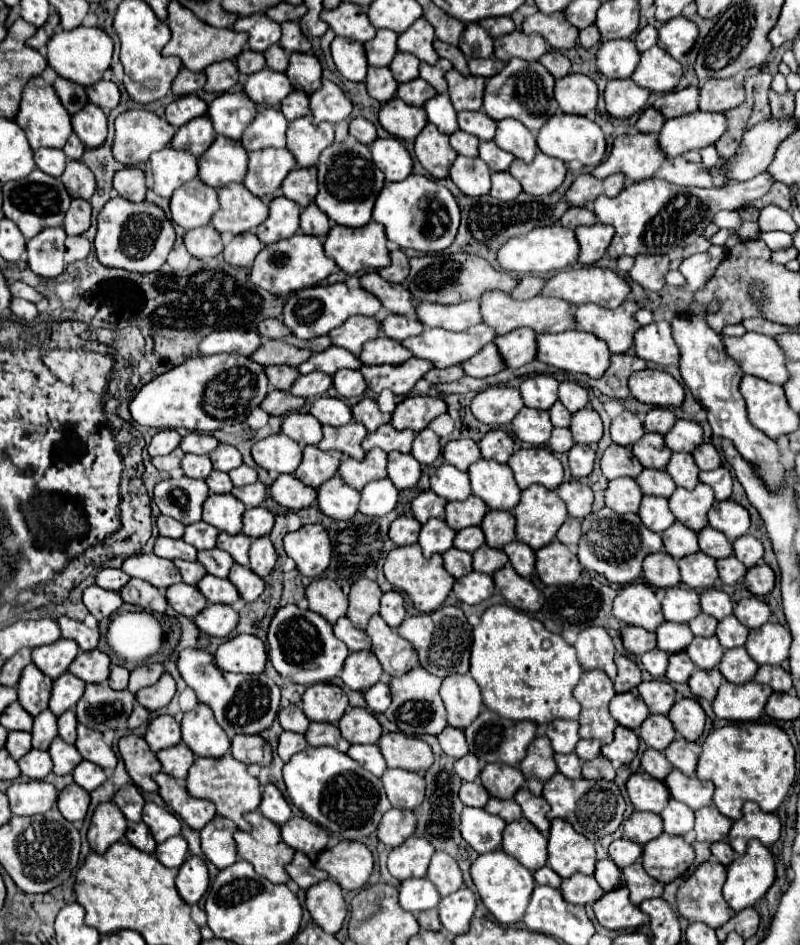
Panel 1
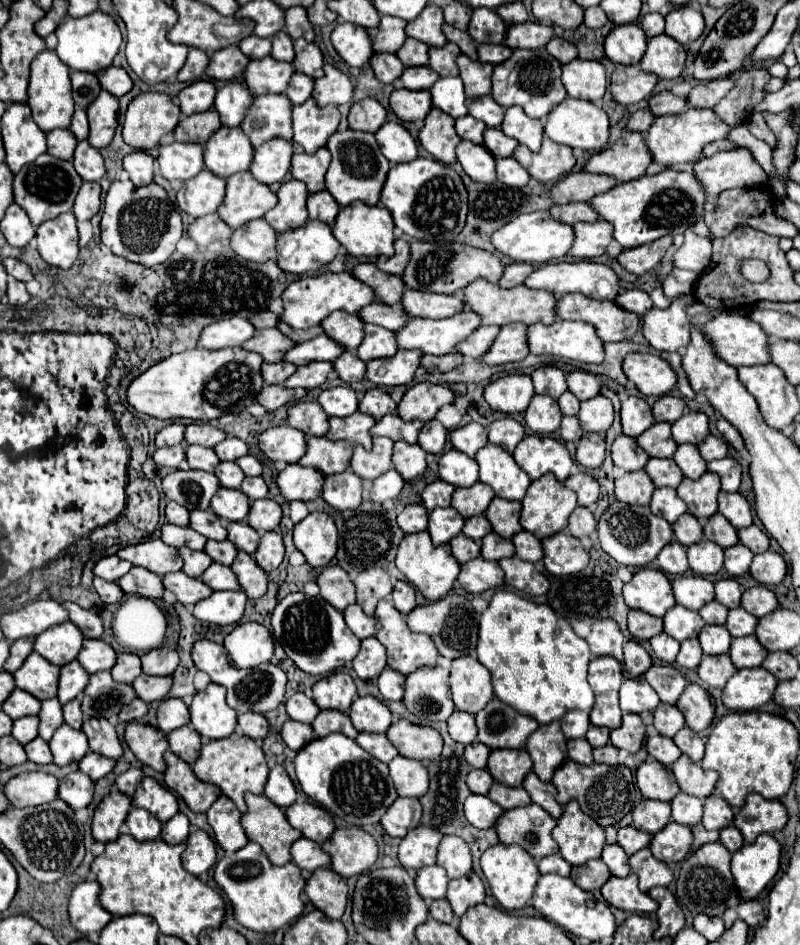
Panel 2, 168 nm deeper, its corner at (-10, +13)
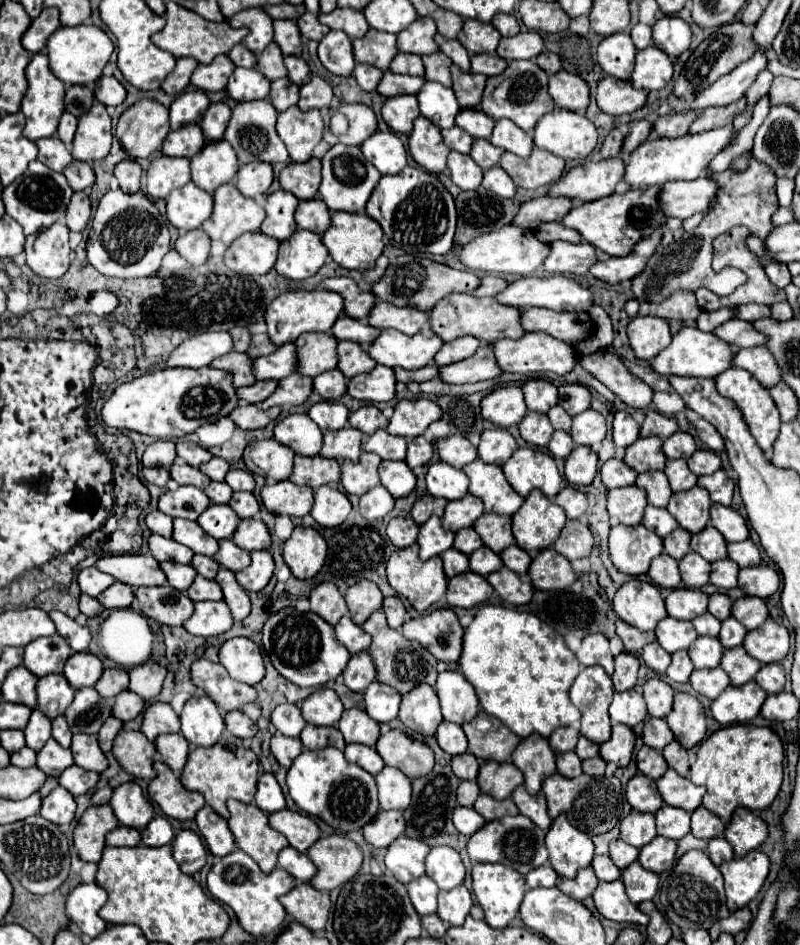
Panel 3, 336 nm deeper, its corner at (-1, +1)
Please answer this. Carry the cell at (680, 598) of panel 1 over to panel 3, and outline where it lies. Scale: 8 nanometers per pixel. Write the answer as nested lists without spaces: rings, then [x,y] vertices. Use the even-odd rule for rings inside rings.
[[[675,588],[665,598],[665,608],[671,618],[677,620],[693,620],[707,612],[707,594],[693,588]]]

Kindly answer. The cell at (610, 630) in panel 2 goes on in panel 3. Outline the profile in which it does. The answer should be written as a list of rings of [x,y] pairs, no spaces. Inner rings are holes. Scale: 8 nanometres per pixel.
[[[589,634],[579,652],[577,652],[577,658],[583,666],[593,666],[593,664],[599,664],[605,668],[605,672],[611,676],[613,674],[613,654],[609,650],[609,640],[607,636],[603,634]]]

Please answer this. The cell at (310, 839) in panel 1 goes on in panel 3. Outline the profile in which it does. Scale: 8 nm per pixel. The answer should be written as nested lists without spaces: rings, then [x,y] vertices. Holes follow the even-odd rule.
[[[287,808],[269,814],[269,824],[277,832],[285,834],[289,844],[299,852],[307,852],[309,846],[315,844],[315,840],[319,840],[321,836],[317,824],[309,816],[287,810]]]

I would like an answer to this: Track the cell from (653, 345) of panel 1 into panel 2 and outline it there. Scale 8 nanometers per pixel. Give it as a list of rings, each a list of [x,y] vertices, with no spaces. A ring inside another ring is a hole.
[[[682,296],[672,300],[664,310],[652,308],[642,318],[642,334],[648,344],[662,352],[676,352],[688,346],[690,340],[690,320],[686,316],[686,306],[690,298]]]

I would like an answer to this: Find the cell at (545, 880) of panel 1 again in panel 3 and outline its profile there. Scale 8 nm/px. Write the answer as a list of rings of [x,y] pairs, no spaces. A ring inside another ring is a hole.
[[[543,864],[541,868],[537,868],[537,870],[533,870],[533,872],[529,872],[525,876],[529,888],[553,887],[555,886],[555,882],[557,882],[557,878],[559,878],[557,872],[549,864]]]

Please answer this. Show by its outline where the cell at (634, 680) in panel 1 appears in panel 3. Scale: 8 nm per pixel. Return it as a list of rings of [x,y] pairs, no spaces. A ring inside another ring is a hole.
[[[621,652],[619,656],[615,656],[615,674],[613,684],[617,692],[623,690],[631,690],[637,684],[637,672],[639,672],[639,660],[629,654],[629,652]]]

